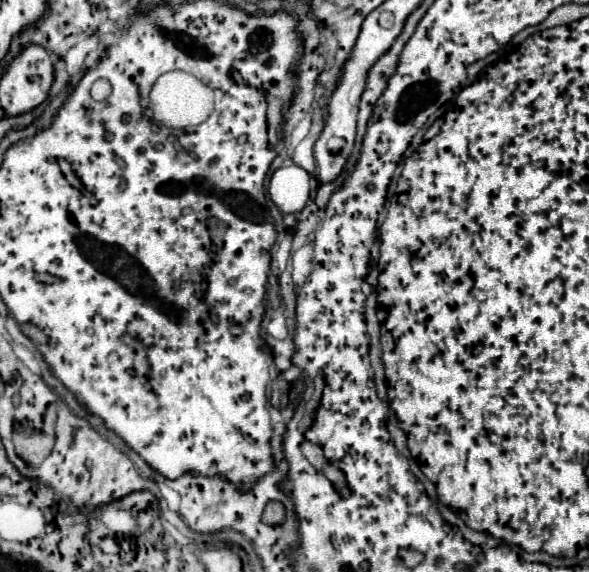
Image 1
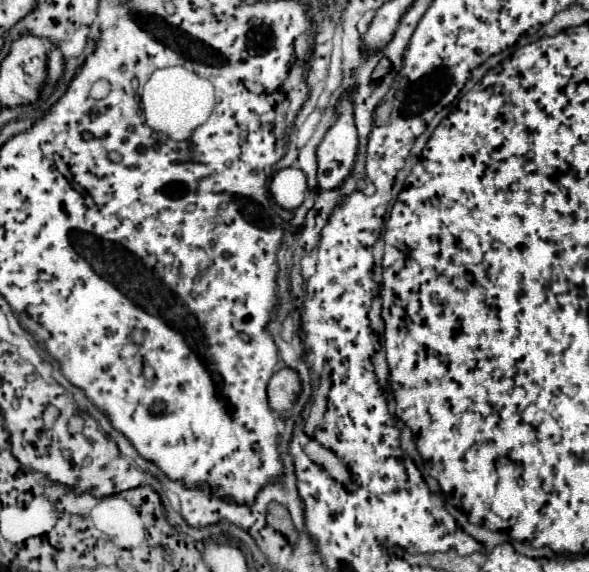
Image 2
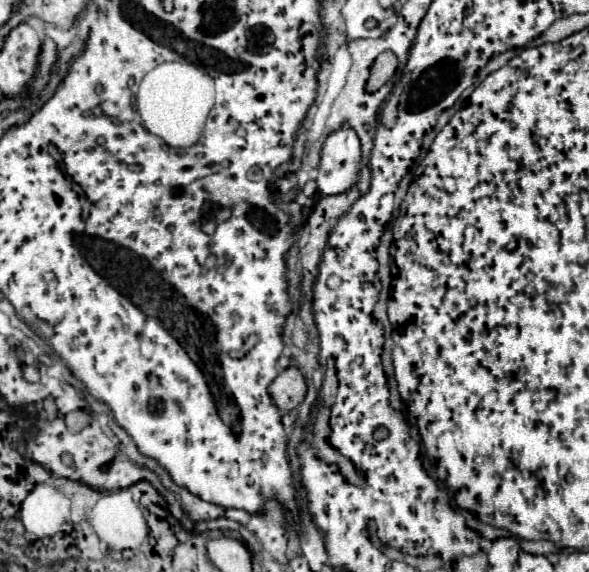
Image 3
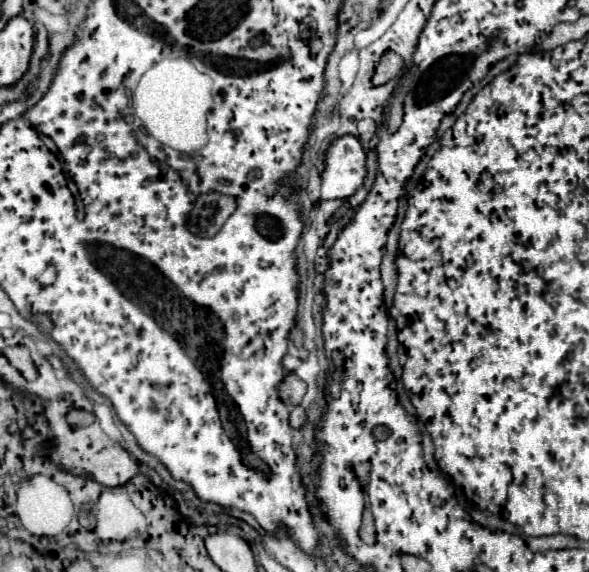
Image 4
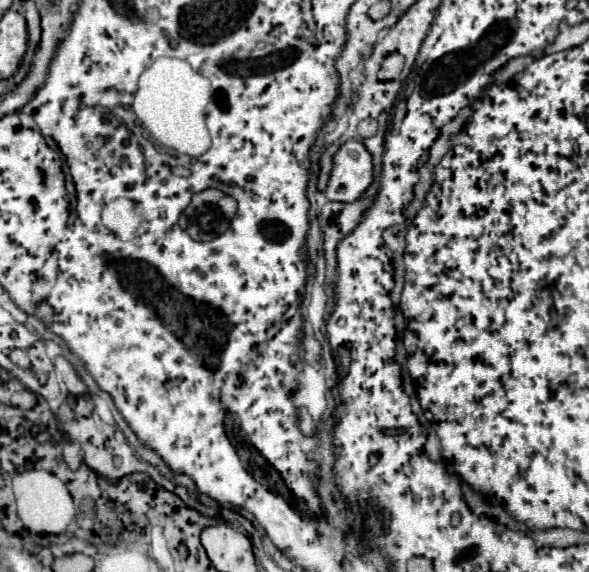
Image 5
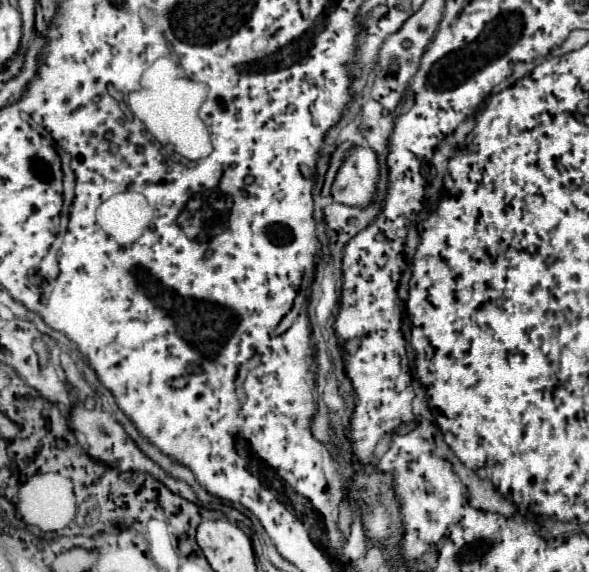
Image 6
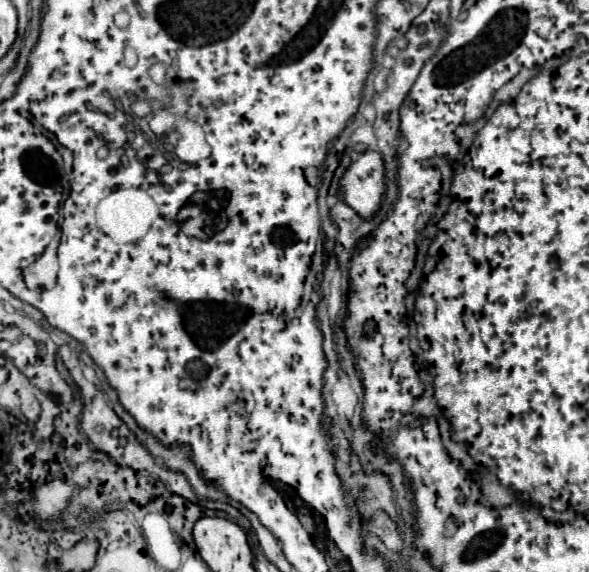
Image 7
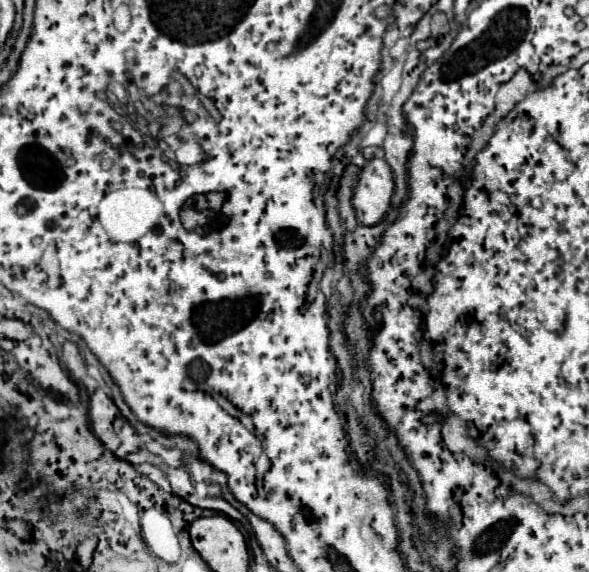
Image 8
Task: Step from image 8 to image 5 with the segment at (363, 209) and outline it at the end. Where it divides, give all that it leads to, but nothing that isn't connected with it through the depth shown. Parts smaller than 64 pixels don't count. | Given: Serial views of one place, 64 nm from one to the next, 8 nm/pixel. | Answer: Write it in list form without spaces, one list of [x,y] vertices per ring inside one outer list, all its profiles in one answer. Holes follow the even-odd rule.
[[[358,140],[344,142],[334,154],[334,166],[330,172],[324,196],[328,200],[352,202],[372,182],[372,156]]]

